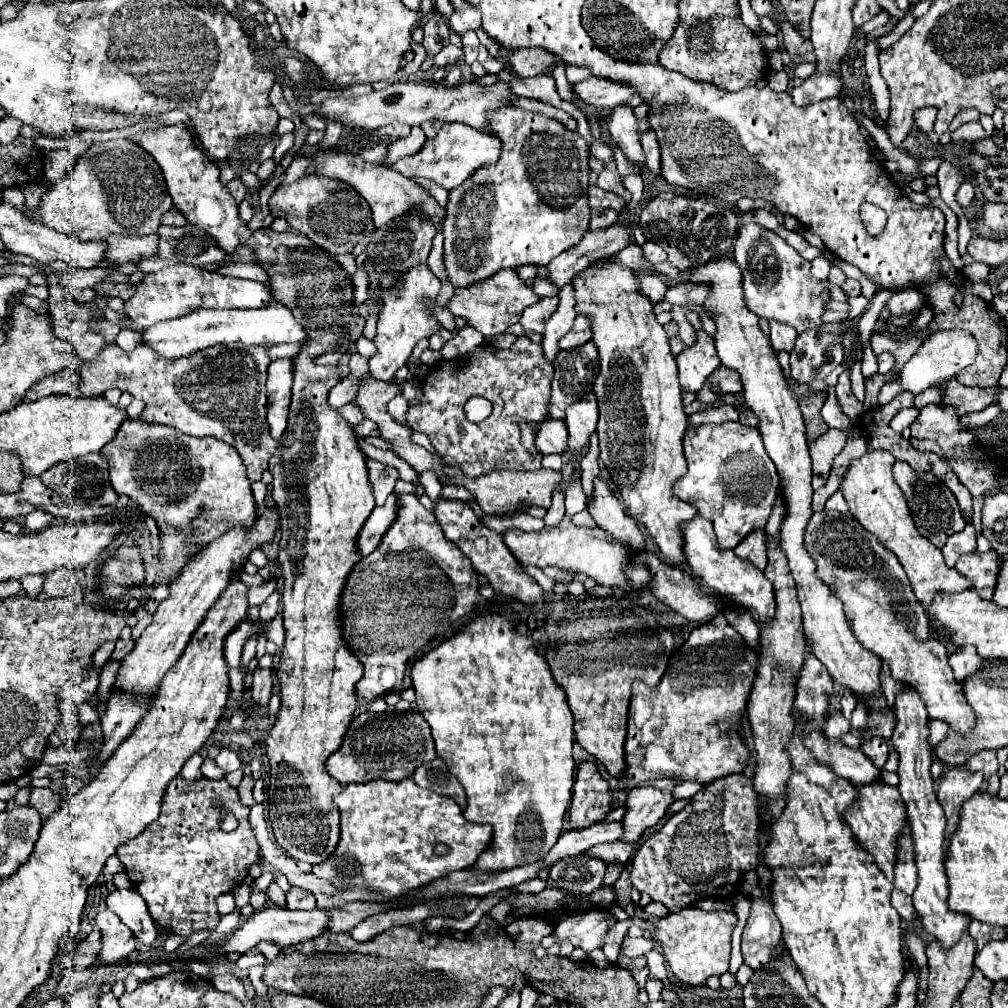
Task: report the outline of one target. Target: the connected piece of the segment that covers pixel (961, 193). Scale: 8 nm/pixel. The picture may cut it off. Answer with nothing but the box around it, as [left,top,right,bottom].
[956,182,974,206]

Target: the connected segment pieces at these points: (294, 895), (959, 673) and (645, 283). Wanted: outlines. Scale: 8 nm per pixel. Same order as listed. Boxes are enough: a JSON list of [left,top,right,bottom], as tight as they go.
[[286,886,316,910],[950,648,982,682],[638,274,668,304]]

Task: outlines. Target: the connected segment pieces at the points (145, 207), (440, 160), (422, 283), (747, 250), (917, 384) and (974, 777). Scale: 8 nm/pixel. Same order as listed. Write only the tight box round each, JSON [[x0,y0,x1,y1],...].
[[36,140,172,240],[392,122,502,190],[366,264,442,382],[734,222,830,334],[898,330,976,394],[936,766,982,854]]

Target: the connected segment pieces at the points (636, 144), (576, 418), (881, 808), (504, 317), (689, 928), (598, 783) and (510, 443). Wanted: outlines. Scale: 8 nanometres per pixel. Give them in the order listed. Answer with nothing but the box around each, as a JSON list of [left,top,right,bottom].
[[606,104,644,166],[566,396,598,454],[846,784,906,882],[448,270,540,338],[654,906,738,986],[570,762,614,830],[406,336,554,478]]

